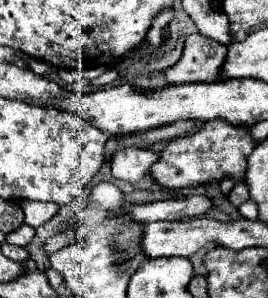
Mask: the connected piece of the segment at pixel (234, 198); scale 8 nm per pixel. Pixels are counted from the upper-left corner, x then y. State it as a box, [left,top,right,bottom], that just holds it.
[228,183,250,207]

